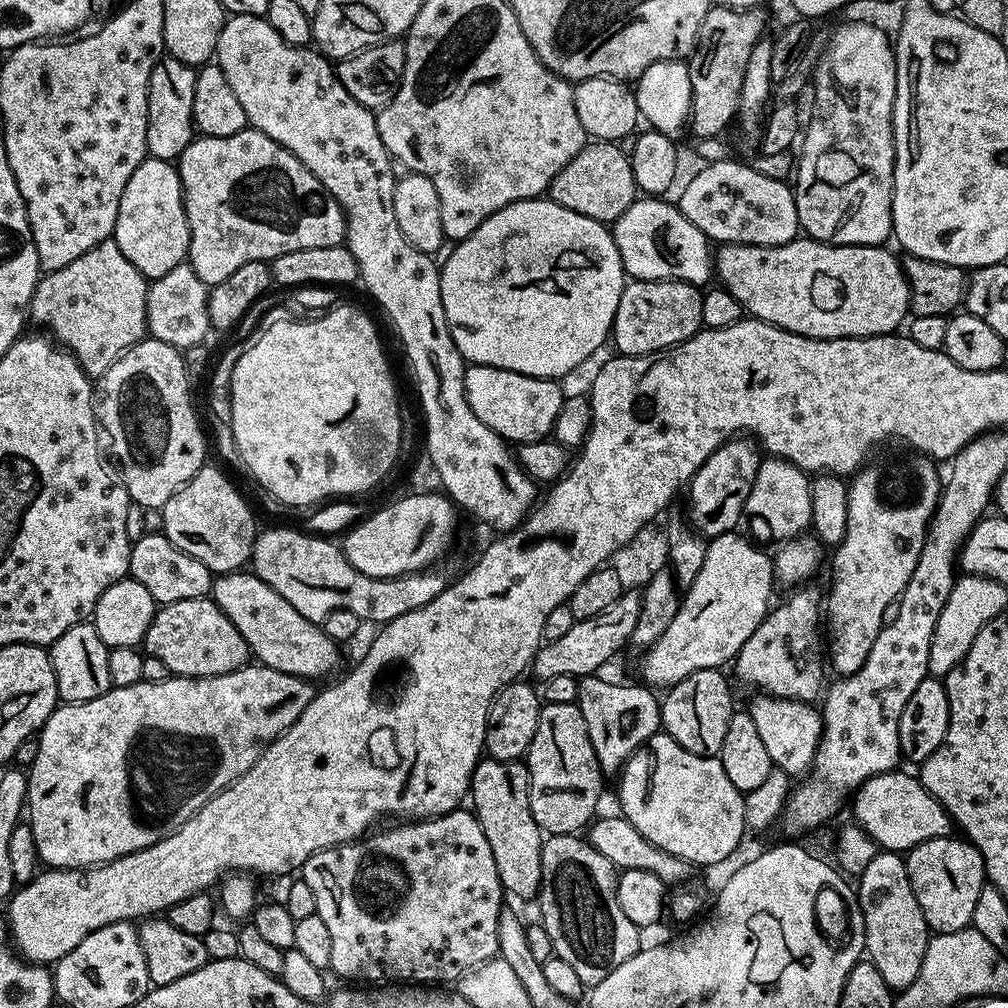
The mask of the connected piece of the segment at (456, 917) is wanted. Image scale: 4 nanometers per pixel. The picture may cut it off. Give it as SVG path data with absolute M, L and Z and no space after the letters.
M457 810L447 812L444 816L434 816L430 820L413 820L397 824L400 824L397 828L388 828L385 832L373 831L361 839L352 841L351 844L337 844L331 848L324 848L304 863L302 879L306 882L306 886L310 886L310 890L314 890L316 915L322 918L322 922L326 922L334 945L334 950L330 950L331 971L336 971L344 979L341 981L367 982L372 986L379 985L381 982L444 986L447 985L444 984L447 980L459 981L460 977L465 976L470 970L482 966L488 960L495 960L498 956L498 918L505 907L506 893L498 878L494 850L490 850L490 842L486 842L486 834L482 834L482 826L475 812L471 810Z

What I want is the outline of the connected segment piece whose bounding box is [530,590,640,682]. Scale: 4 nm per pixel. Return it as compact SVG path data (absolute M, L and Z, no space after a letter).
M625 590L602 614L594 618L586 618L573 622L570 630L562 634L562 638L547 641L536 653L535 660L530 668L536 671L537 681L543 682L555 678L558 674L570 674L577 678L590 676L601 671L600 667L607 662L611 656L616 656L631 641L634 634L634 626L638 622L638 610L640 609L640 592Z

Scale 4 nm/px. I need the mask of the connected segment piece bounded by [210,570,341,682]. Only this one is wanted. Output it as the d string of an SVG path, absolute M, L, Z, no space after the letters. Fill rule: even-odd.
M251 571L217 575L210 599L238 626L242 638L246 638L249 653L268 668L316 682L319 676L328 676L339 666L341 645L330 639L319 623L302 618L278 590L266 586Z

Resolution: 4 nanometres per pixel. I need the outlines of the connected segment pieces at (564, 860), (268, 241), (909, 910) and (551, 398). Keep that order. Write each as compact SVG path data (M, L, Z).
M576 834L567 836L549 835L542 846L542 878L540 879L539 919L544 925L546 934L550 934L553 953L567 962L571 968L582 978L585 986L602 982L610 970L618 970L622 962L626 962L642 947L641 929L636 927L626 914L622 914L622 906L618 906L616 897L617 869L603 854L598 854L594 846L590 846L587 839Z
M249 126L243 128L238 134L230 134L226 138L217 136L193 138L186 146L186 150L182 150L182 154L178 157L178 167L184 191L186 222L190 222L190 246L186 263L206 285L226 282L226 278L230 278L230 274L234 274L234 270L238 270L238 266L246 266L246 262L258 262L259 260L271 262L282 254L290 254L299 248L321 248L322 246L345 243L344 211L338 206L338 202L329 192L325 192L322 182L318 182L318 178L314 178L314 174L310 174L310 170L306 170L306 166L302 166L302 162L298 162L298 158L294 158L294 154L290 154L290 150L286 150L281 144L274 142L274 138L262 134L257 128Z
M877 851L876 856L864 872L858 876L858 899L864 919L864 950L867 959L882 974L882 978L893 990L902 990L918 978L922 958L928 954L930 929L914 898L910 886L908 866L899 852Z
M474 364L464 369L464 389L470 410L474 410L490 430L504 437L505 441L516 440L517 445L545 439L551 433L558 410L562 410L566 399L566 392L560 386L555 380L523 376L485 364Z

